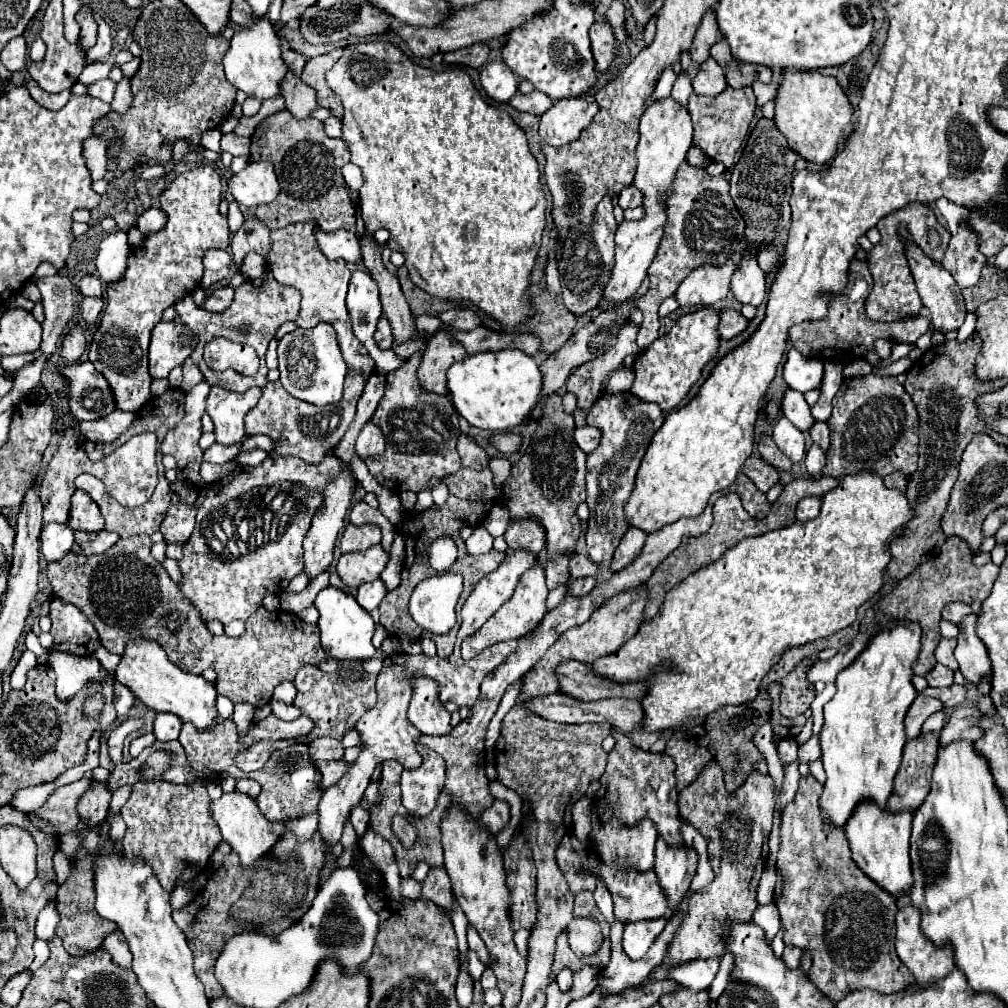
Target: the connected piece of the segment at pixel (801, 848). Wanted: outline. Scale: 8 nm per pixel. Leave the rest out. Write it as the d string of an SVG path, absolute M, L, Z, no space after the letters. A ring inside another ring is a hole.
M812 776L800 778L800 788L794 800L782 812L780 826L780 850L776 860L778 880L774 888L774 904L780 912L780 922L784 926L784 944L798 946L812 952L810 980L816 982L820 992L830 1000L838 1002L844 994L850 994L860 988L870 988L880 994L894 994L910 984L914 984L912 972L900 962L894 950L894 918L896 918L896 900L880 886L876 886L852 860L848 838L844 830L832 830L832 826L820 826L820 808L818 798L822 794L822 784Z

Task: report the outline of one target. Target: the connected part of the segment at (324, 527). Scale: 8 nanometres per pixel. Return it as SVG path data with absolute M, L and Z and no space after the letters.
M342 468L340 474L332 482L328 482L324 488L324 500L322 500L320 508L316 510L316 514L312 518L312 526L304 538L304 560L306 560L306 572L310 578L328 570L328 566L334 558L334 544L336 544L340 528L344 526L344 518L346 518L346 512L348 512L352 496L354 496L354 488L356 488L356 482L348 468L346 470Z

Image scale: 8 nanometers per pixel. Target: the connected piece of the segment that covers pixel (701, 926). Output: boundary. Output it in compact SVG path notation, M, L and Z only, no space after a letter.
M708 762L696 782L680 792L678 810L680 818L692 824L708 842L710 866L714 870L714 880L708 888L696 890L690 896L690 906L676 936L672 938L666 958L650 974L652 980L668 980L668 972L690 960L720 958L724 954L724 942L716 934L716 918L732 918L732 922L750 922L752 910L756 910L756 888L760 874L768 858L768 836L772 830L774 796L770 774L750 772L744 784L728 794L723 780L723 772L718 762Z

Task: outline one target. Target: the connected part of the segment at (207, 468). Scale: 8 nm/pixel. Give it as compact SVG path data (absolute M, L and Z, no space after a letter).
M204 462L204 466L200 466L200 478L208 484L212 482L220 482L220 478L224 478L224 474L232 474L232 470L236 468L236 462L226 462L226 464L208 464Z

